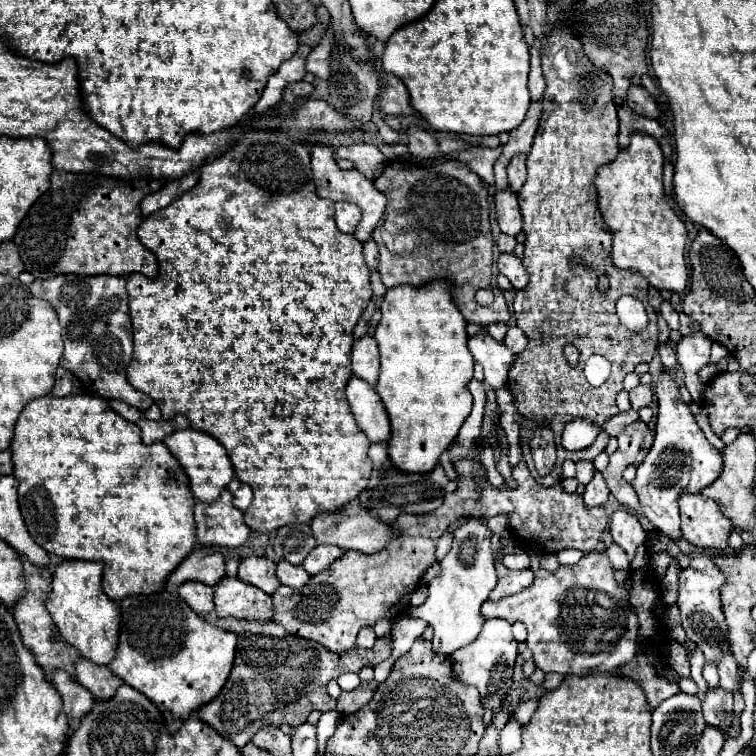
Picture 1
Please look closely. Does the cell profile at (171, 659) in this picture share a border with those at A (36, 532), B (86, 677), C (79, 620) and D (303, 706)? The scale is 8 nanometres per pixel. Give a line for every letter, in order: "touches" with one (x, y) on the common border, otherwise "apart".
A: touches (140, 593)
B: touches (114, 673)
C: touches (118, 632)
D: touches (232, 663)

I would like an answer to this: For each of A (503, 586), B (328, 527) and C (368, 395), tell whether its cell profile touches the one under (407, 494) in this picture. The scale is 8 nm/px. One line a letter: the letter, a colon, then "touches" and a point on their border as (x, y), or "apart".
A: apart
B: touches (371, 513)
C: touches (378, 441)

